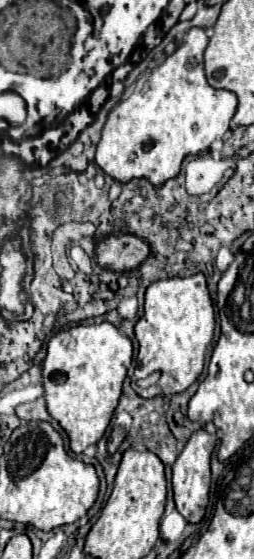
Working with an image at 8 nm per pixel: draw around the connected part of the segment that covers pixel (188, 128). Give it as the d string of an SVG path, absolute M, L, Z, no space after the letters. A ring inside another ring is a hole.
M195 27L187 31L177 51L163 63L149 67L137 79L131 95L109 113L95 153L95 163L109 177L121 183L143 177L161 187L167 179L179 175L187 155L207 151L215 139L221 139L229 131L237 97L207 83L203 71L207 43L209 39L203 29Z

